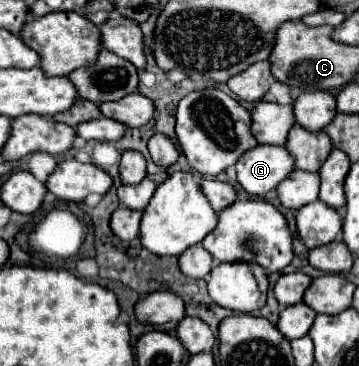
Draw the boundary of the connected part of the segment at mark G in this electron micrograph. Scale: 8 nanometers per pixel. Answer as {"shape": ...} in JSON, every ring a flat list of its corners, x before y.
{"shape":[[258,145,238,159,238,183,250,195,264,195,276,189,278,183,288,177,288,173,294,169,292,163,294,161,286,147]]}

